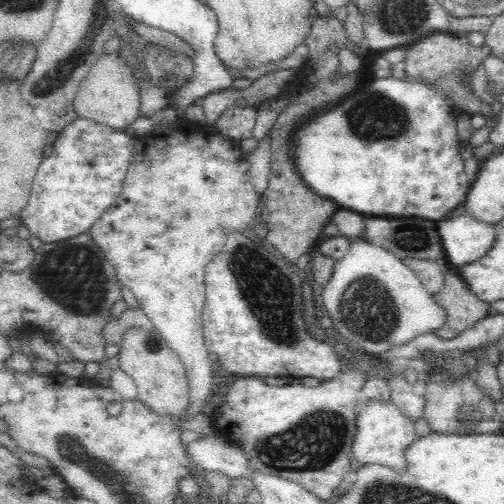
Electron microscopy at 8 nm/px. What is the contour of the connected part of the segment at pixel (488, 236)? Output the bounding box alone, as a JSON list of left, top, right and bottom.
[436,212,496,268]

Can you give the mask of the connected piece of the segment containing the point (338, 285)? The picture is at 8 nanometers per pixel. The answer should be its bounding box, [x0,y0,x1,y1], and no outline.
[321,238,446,354]

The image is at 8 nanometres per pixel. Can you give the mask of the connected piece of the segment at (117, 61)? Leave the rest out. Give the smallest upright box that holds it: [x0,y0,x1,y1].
[74,52,141,130]

